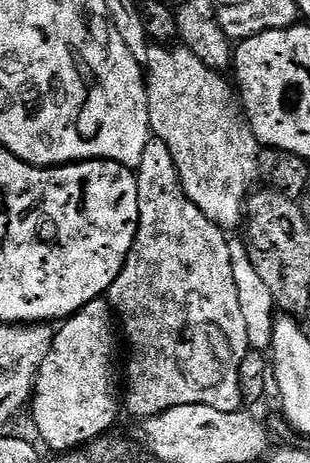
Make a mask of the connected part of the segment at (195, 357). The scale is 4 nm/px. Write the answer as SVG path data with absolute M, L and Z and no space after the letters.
M153 137L149 142L144 157L138 163L138 177L142 187L142 209L140 211L140 231L136 233L136 244L124 270L118 276L110 291L114 299L115 309L118 311L122 330L128 333L128 342L132 345L132 359L128 362L128 402L126 398L126 410L137 414L140 420L152 418L155 414L166 412L170 408L178 408L186 404L206 404L207 406L219 406L225 410L237 409L236 401L242 398L242 381L240 369L243 361L250 351L247 312L243 310L243 300L239 290L239 277L246 273L250 265L250 258L244 255L245 243L236 238L228 238L229 231L216 221L213 221L196 205L196 201L188 195L185 183L182 181L182 171L176 164L172 149L163 137Z

